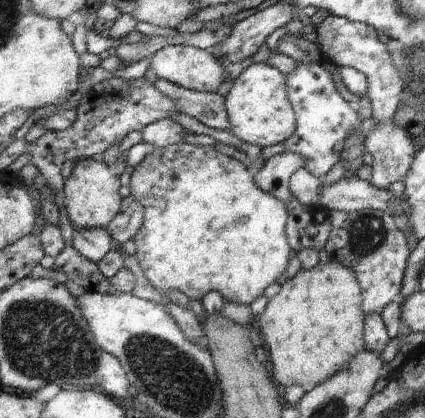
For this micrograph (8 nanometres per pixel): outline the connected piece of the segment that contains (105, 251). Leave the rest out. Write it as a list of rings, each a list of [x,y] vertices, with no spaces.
[[[79,229],[75,234],[75,247],[81,255],[99,263],[113,251],[113,236],[107,229]]]

